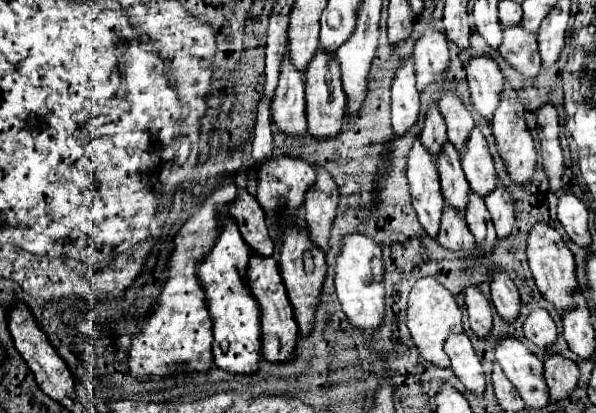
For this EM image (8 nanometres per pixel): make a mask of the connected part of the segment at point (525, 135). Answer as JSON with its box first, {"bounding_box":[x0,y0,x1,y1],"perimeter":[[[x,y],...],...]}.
{"bounding_box":[491,80,535,184],"perimeter":[[[509,80],[503,82],[503,90],[501,90],[501,102],[493,114],[493,122],[491,122],[491,128],[493,128],[493,136],[495,136],[495,142],[497,142],[497,148],[505,160],[505,166],[507,166],[507,172],[511,174],[513,182],[517,184],[525,184],[531,180],[531,174],[535,170],[535,144],[533,144],[533,136],[525,124],[525,108],[521,106],[519,102],[519,96],[517,96],[517,90],[511,88]]]}

